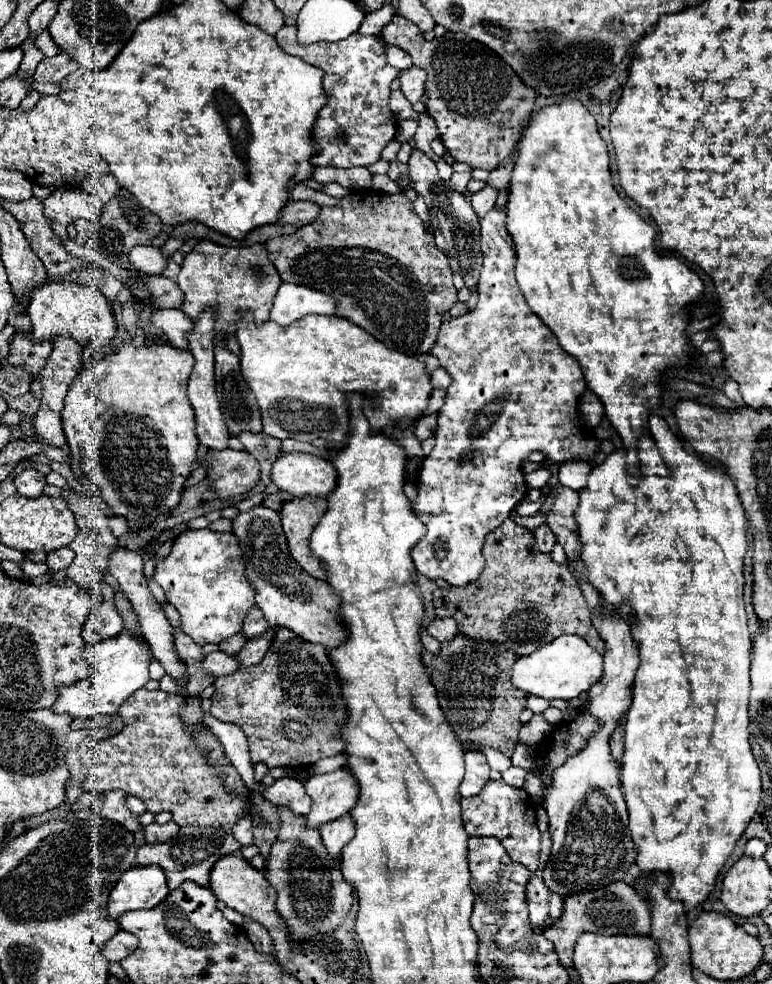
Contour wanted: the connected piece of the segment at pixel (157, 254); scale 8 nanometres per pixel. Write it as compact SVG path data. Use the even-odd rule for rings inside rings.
M134 246L130 250L130 264L142 274L160 274L166 266L166 258L160 248L154 246Z

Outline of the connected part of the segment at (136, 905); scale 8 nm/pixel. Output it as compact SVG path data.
M134 866L122 874L110 892L106 912L110 918L120 918L130 910L158 906L168 896L166 876L158 866Z

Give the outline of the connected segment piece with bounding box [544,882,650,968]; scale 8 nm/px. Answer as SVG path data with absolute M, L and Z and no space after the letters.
M612 882L610 886L596 888L592 892L574 894L564 900L562 918L544 928L544 936L554 944L560 962L572 966L572 952L576 938L584 932L600 934L650 934L650 910L644 900L626 882Z

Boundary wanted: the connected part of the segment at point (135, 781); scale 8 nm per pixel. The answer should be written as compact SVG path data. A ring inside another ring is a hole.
M145 687L134 692L126 704L118 710L118 716L122 718L124 726L118 734L102 740L84 738L78 746L78 756L84 764L84 790L92 792L108 792L108 790L124 790L136 798L140 798L148 812L160 814L170 812L172 820L178 826L212 826L220 828L224 832L232 832L234 824L250 814L250 792L232 766L228 756L224 754L224 748L220 740L212 734L210 728L200 726L194 728L198 732L190 734L188 726L182 722L179 716L180 709L185 705L185 698L176 694L168 694L160 689L147 690ZM200 748L206 748L206 752L200 752Z

